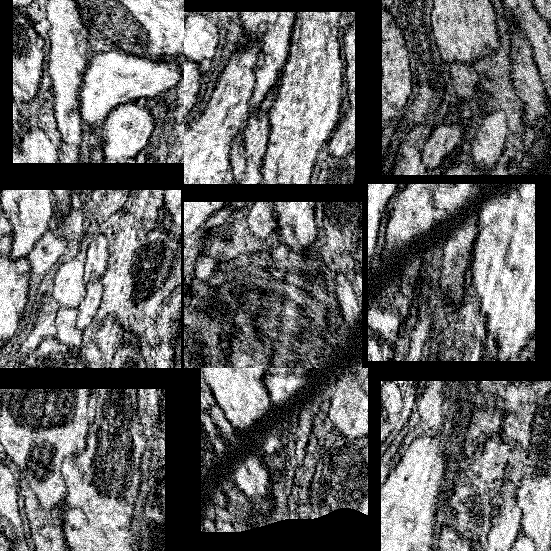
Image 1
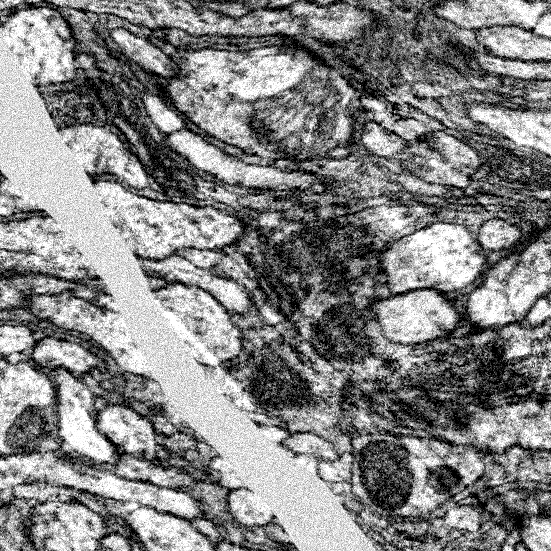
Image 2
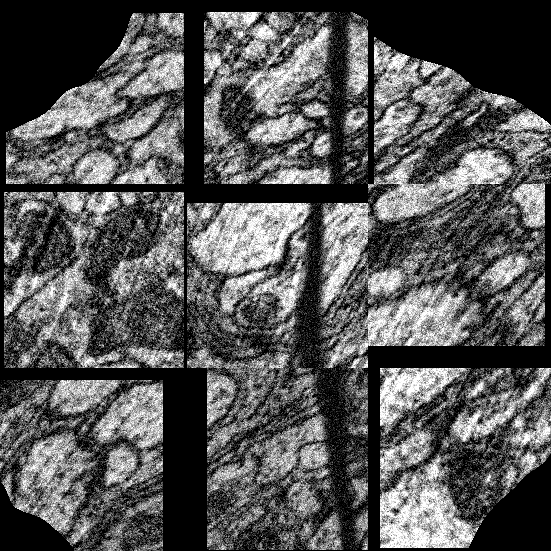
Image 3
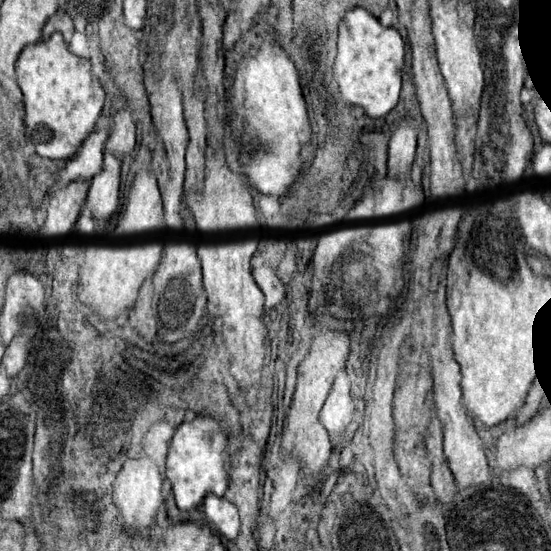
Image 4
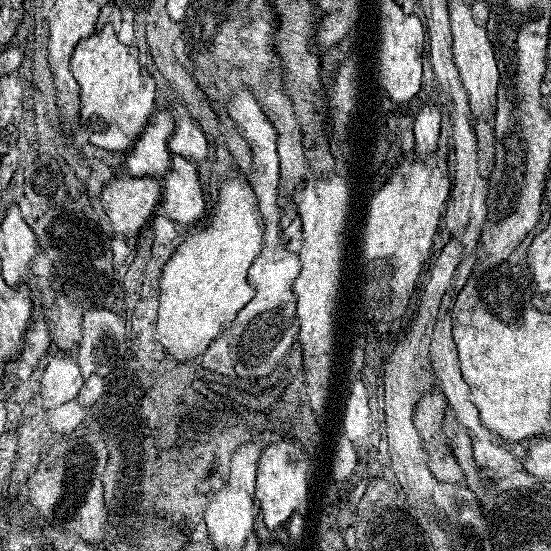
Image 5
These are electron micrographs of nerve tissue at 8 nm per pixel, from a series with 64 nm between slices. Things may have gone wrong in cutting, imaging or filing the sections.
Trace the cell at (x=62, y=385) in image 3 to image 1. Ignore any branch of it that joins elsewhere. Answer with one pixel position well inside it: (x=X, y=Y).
(x=236, y=385)

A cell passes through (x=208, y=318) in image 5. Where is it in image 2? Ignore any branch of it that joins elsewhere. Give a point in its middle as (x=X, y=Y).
(x=186, y=319)

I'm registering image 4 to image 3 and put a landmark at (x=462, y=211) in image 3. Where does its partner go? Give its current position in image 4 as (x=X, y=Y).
(x=326, y=142)

